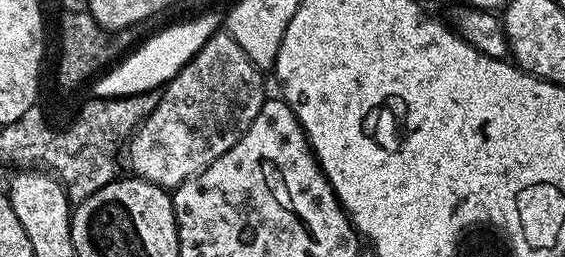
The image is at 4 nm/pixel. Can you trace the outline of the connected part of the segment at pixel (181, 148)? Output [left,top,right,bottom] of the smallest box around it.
[126,31,266,191]

